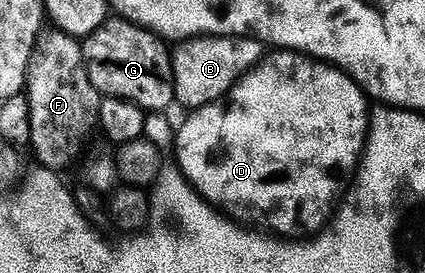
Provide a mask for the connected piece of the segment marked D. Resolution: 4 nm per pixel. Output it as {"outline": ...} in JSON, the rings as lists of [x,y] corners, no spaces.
{"outline":[[[276,49],[268,53],[259,65],[254,66],[248,74],[239,79],[239,83],[227,95],[225,104],[202,106],[201,109],[186,115],[187,123],[180,130],[178,127],[177,137],[173,142],[174,149],[179,149],[178,169],[183,171],[187,181],[198,190],[199,195],[206,202],[210,202],[216,208],[225,208],[228,215],[244,214],[248,218],[246,221],[251,224],[268,222],[272,226],[270,229],[279,236],[314,236],[330,223],[333,211],[337,206],[337,199],[345,190],[343,182],[352,181],[353,171],[362,159],[363,149],[367,146],[367,127],[369,125],[367,102],[369,103],[369,98],[365,91],[351,79],[351,75],[344,74],[339,67],[293,50]]]}

